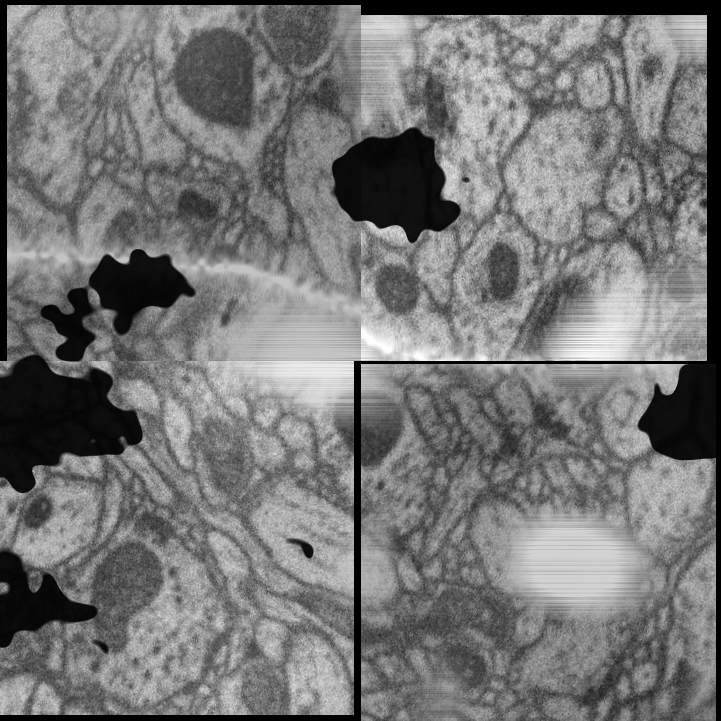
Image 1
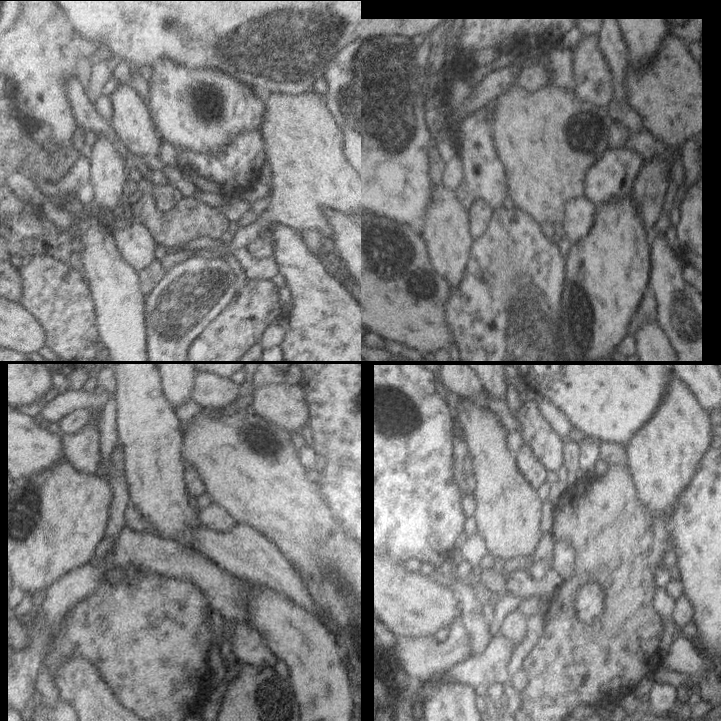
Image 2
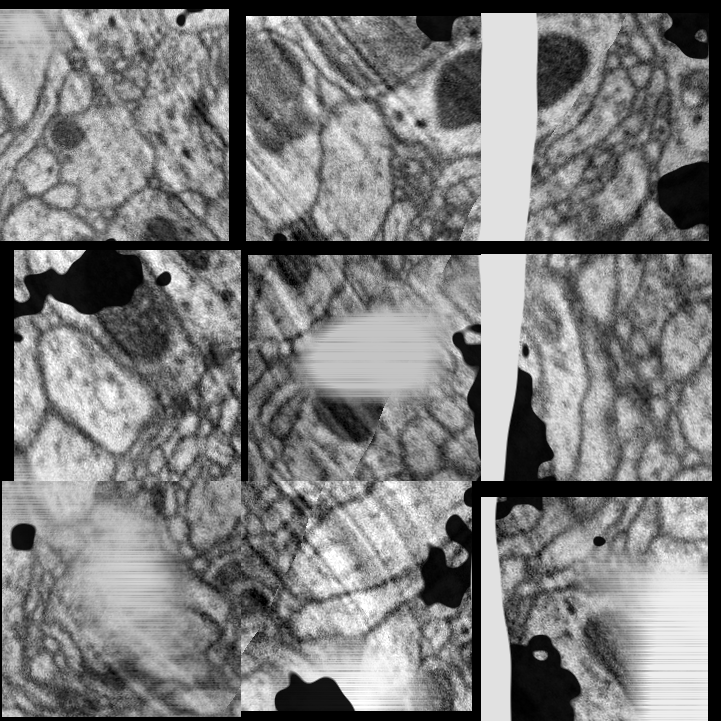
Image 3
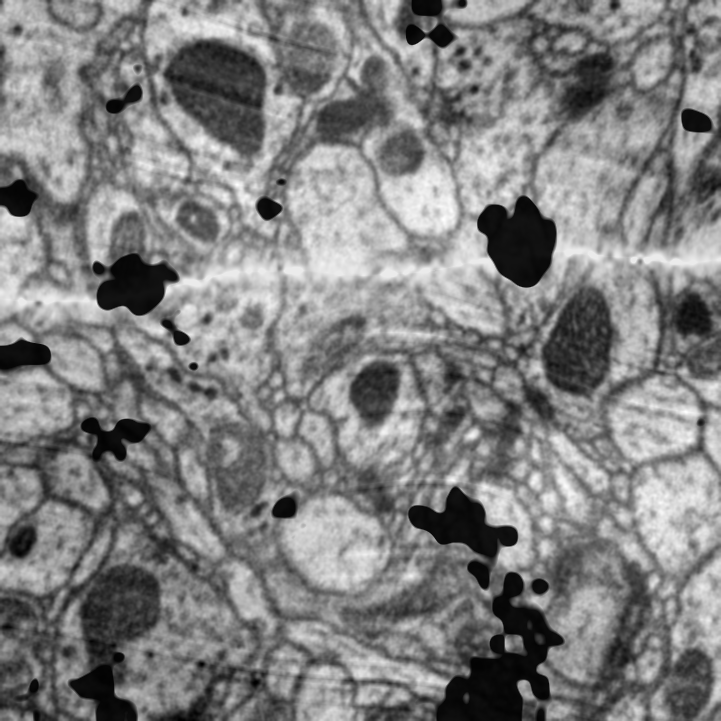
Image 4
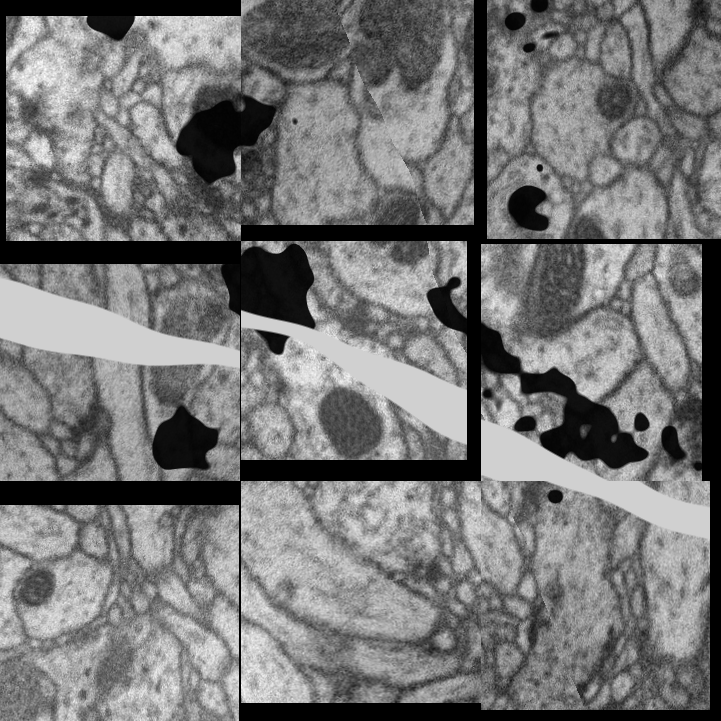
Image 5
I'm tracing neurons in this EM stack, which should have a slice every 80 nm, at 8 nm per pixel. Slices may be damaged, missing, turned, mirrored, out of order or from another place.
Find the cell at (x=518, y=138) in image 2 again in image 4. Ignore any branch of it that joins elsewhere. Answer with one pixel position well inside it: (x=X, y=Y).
(x=587, y=176)

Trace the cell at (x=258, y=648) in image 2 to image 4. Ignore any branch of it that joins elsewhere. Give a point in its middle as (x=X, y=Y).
(x=284, y=666)

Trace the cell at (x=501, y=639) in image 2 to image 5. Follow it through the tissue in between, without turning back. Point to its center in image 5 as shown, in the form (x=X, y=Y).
(x=465, y=687)

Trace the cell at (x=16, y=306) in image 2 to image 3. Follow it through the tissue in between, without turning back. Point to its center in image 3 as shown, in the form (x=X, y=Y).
(x=684, y=342)

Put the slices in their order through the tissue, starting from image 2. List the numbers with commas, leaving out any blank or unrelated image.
2, 5, 3, 1, 4

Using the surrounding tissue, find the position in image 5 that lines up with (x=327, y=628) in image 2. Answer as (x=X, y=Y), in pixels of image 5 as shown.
(x=277, y=636)

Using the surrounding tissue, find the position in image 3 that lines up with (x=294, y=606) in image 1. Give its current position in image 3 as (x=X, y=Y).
(x=402, y=604)

